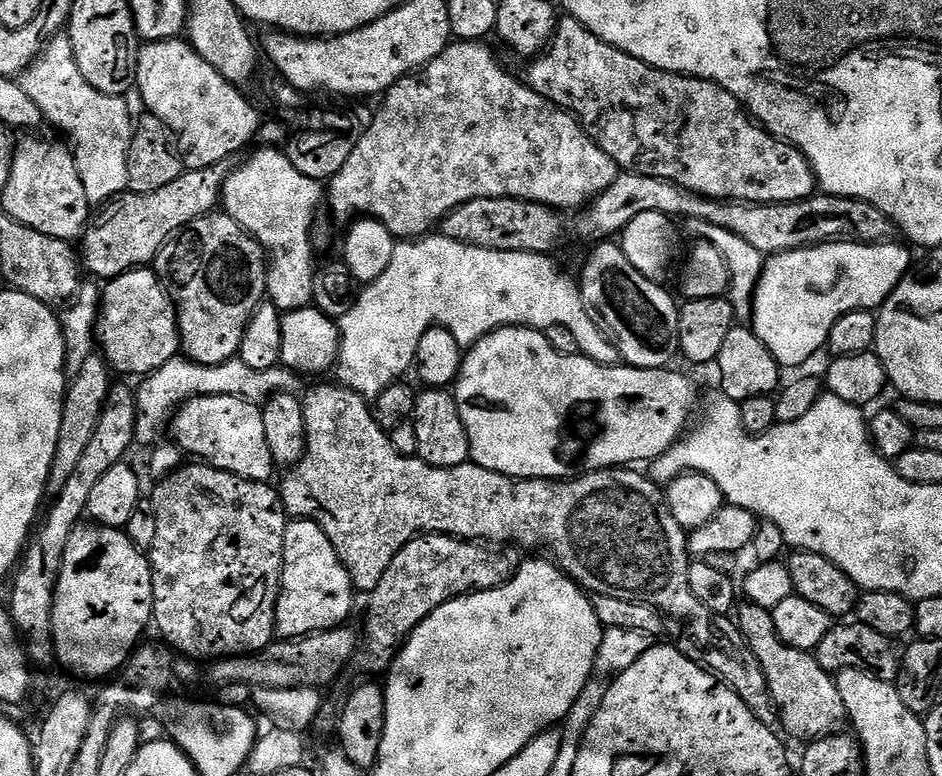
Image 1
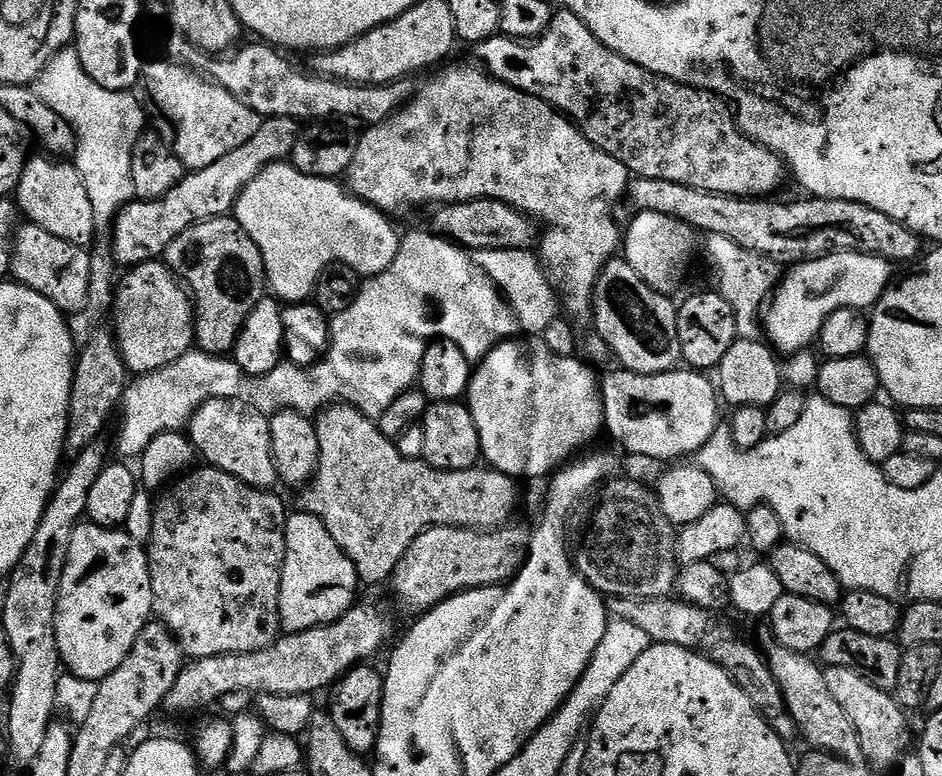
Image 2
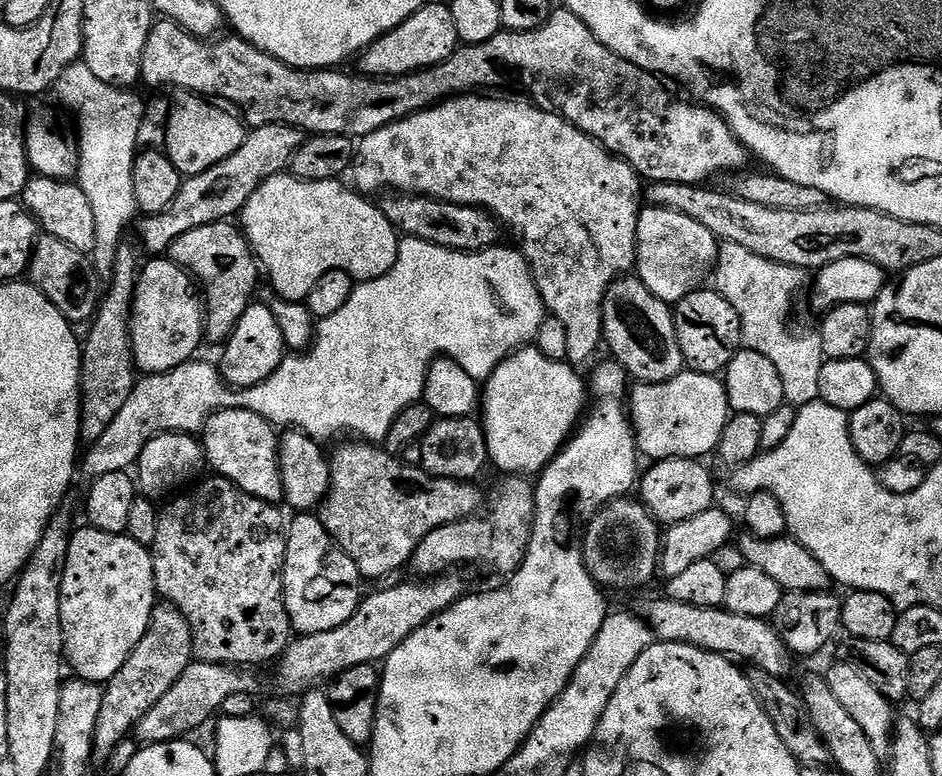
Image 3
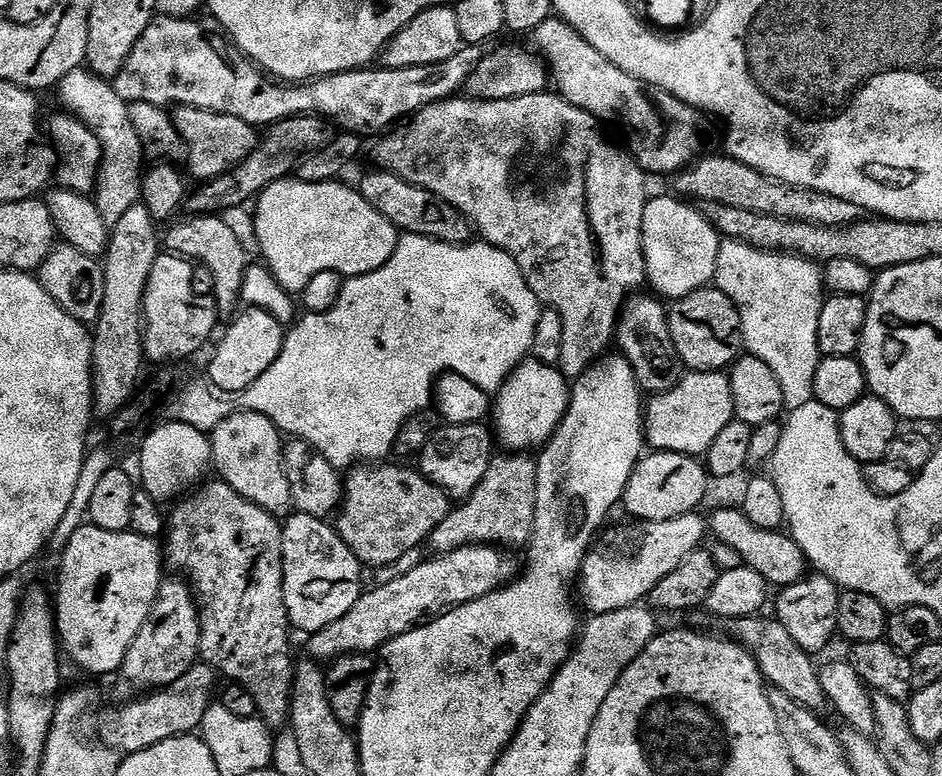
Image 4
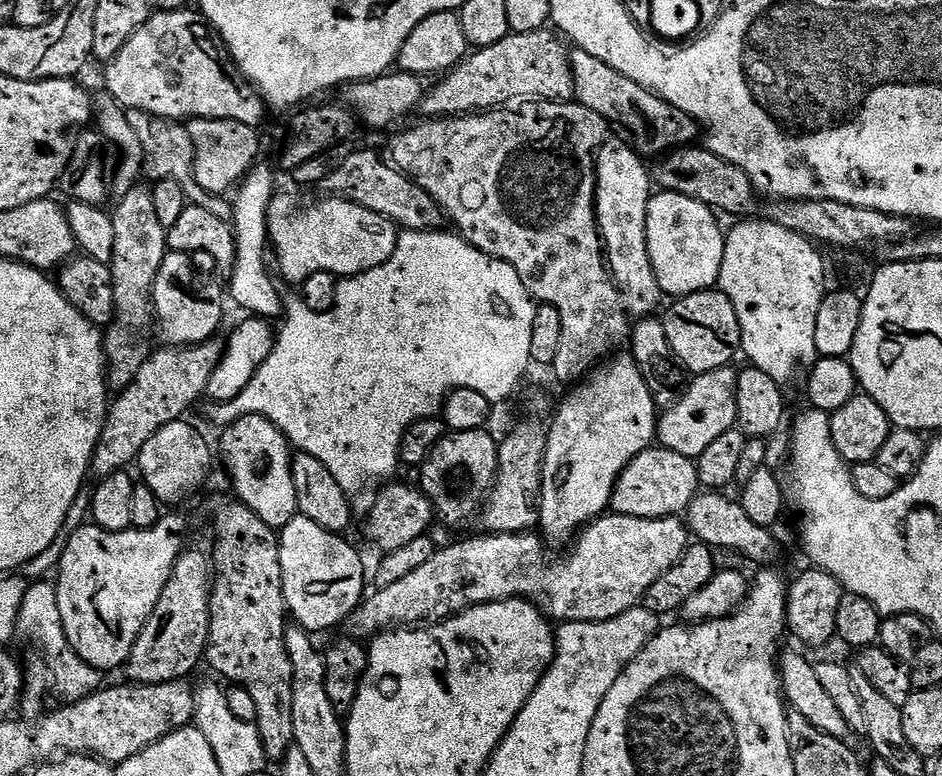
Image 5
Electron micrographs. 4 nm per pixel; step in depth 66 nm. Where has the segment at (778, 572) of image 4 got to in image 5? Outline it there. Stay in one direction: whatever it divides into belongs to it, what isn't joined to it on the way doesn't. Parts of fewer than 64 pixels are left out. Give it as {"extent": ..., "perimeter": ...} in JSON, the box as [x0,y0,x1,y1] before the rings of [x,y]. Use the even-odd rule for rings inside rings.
{"extent":[686,490,780,566],"perimeter":[[[704,490],[697,494],[690,502],[686,513],[686,523],[689,533],[699,543],[707,544],[709,548],[725,548],[726,550],[738,550],[745,561],[752,560],[756,566],[772,566],[780,556],[780,544],[772,537],[773,533],[769,529],[758,526],[758,522],[753,522],[742,510],[739,499],[732,500],[728,494],[721,494],[716,490]]]}

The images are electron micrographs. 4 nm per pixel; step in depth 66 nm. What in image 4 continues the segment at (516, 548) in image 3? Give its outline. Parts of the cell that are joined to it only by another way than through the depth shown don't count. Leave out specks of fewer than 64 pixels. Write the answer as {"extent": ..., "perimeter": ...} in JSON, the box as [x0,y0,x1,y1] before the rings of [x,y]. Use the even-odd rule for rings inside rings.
{"extent":[431,454,538,554],"perimeter":[[[528,454],[493,455],[486,478],[467,500],[453,507],[452,513],[442,518],[442,522],[438,522],[432,531],[431,551],[443,554],[459,548],[471,548],[474,544],[499,546],[504,550],[523,549],[532,539],[534,530],[534,510],[538,498],[536,466],[537,461]]]}

